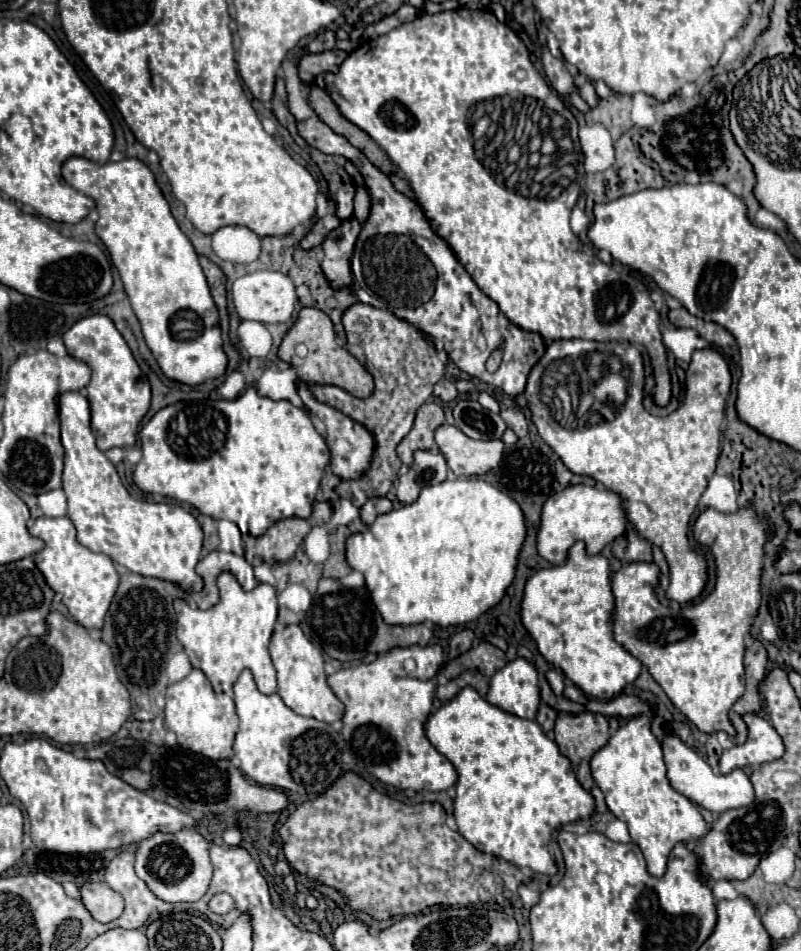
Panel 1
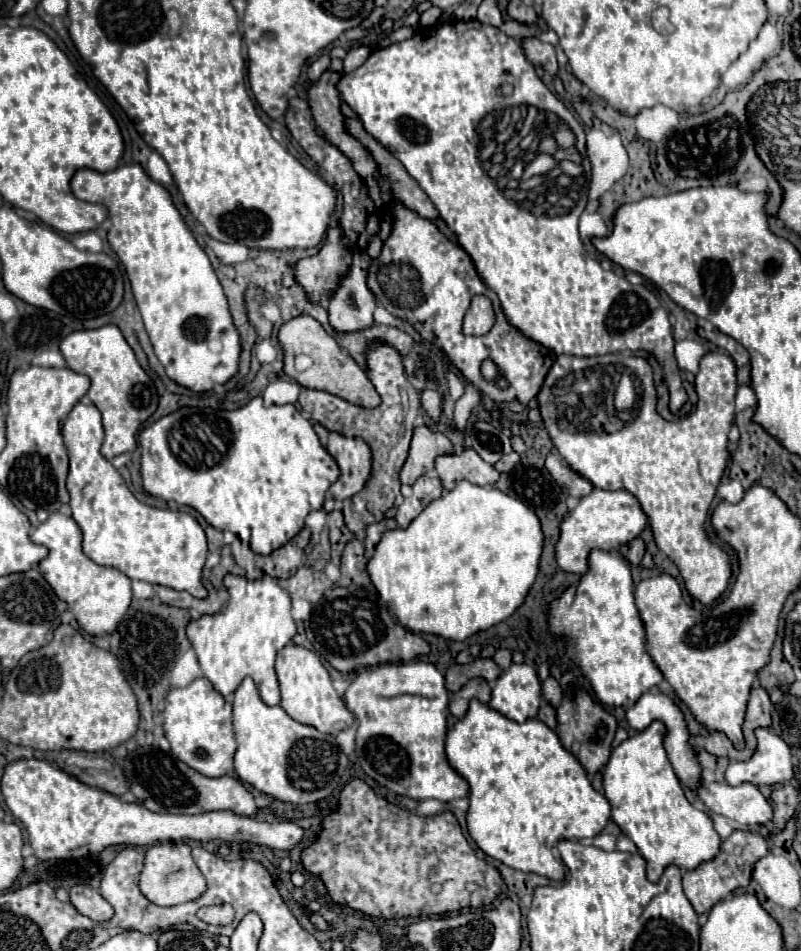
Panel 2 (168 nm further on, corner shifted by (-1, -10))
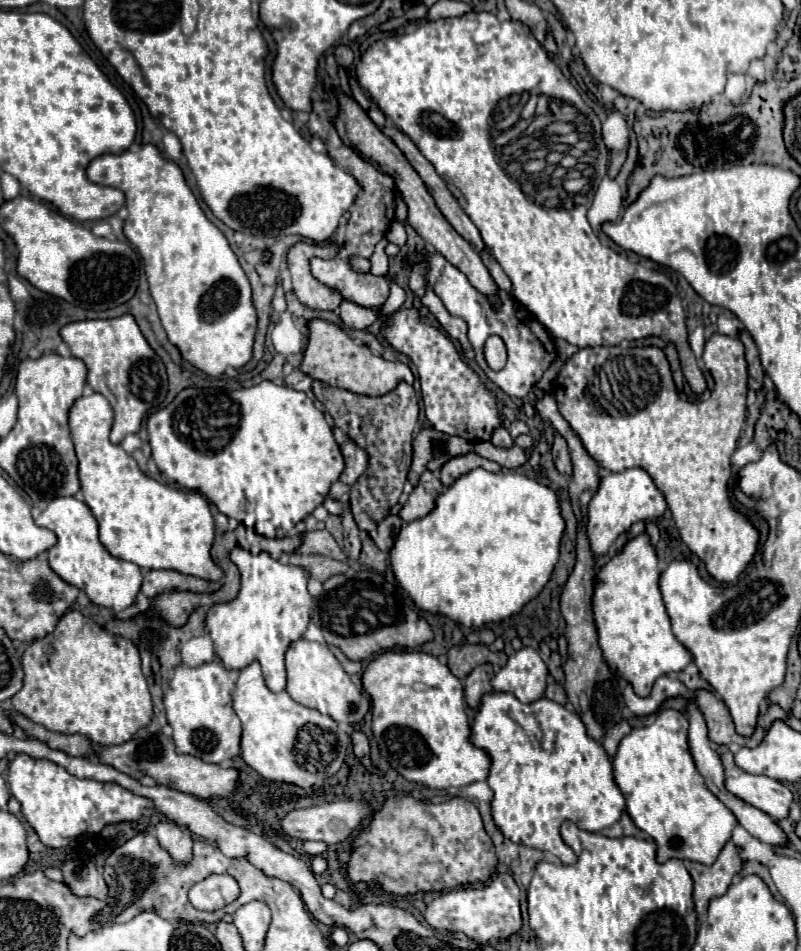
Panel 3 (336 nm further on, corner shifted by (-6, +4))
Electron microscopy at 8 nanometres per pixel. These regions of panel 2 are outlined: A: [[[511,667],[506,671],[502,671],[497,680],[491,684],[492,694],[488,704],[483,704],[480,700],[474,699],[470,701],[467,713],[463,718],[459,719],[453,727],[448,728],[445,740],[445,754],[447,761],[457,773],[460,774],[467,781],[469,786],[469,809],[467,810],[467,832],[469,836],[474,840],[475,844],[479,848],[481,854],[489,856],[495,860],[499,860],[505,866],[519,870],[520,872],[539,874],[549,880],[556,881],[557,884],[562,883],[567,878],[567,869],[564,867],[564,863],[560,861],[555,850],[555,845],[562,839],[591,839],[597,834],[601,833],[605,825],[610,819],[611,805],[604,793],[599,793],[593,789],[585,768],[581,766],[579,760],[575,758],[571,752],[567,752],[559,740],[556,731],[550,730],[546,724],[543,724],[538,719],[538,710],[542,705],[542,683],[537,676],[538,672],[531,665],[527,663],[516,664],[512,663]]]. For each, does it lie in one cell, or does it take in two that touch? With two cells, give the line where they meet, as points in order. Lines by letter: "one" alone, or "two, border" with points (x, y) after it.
A: two, border (487, 704), (504, 716), (519, 723), (532, 717), (537, 718)

